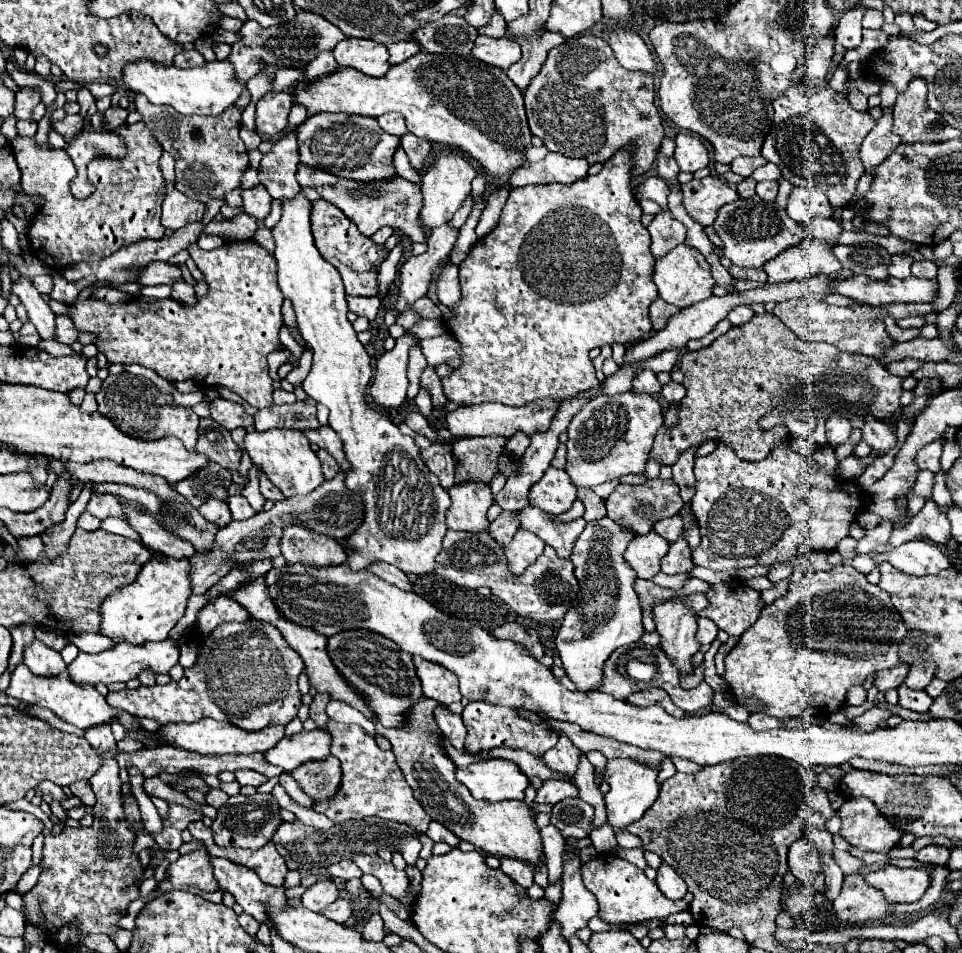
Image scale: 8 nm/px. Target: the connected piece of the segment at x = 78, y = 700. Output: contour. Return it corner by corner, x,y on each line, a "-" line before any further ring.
21,662
21,664
13,670
11,684
9,684
9,688
5,690
5,694
11,696
11,698
17,698
19,702
23,702
23,704
27,704
27,706
31,706
31,704
45,706
45,708
53,710
53,712
55,712
59,718
63,718
65,722
69,722
69,724
73,724
73,726
77,726
77,728
83,728
83,730
95,728
95,726
101,726
101,724
111,724
113,720
119,720
119,722
123,724
125,732
139,732
139,734
145,736
145,738
155,738
155,740
157,740
157,736
151,734
151,732
147,732
147,730
139,724
139,720
137,720
135,716
131,716
131,714
125,712
125,710
111,708
111,706
105,702
105,698
103,698
93,686
87,686
87,684
85,684
85,686
79,686
79,684
75,684
75,682
69,678
67,670
61,672
61,674
57,674
57,676
35,676
35,674

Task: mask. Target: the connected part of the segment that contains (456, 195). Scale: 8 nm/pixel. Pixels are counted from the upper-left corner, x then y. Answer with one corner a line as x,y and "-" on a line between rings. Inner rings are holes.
443,150
439,152
425,168
427,174
423,174
423,208
421,208
421,222
427,228
441,226
443,222
449,222
455,214
455,210
463,204
467,194
471,192
471,180
477,176
475,168
465,160
463,156

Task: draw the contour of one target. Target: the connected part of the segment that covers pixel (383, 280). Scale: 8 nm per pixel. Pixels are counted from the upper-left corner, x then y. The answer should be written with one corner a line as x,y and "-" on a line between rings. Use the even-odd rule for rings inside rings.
399,240
397,242
397,246
389,252
389,258
381,264
381,268
379,268
379,296
387,290
387,286
395,280
395,276
397,276
397,266
399,266
399,262
401,262
401,256
403,256
403,242

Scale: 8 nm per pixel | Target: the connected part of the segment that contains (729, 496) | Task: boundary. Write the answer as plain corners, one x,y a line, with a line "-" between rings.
785,442
777,446
761,462
745,462
735,458
729,446
719,444
717,450
695,462
695,496
691,508
701,526
701,544
691,550
695,566
705,566
715,572
731,572
757,564
773,564
797,554
797,546
806,544
810,550
831,552
841,538
847,536
849,524
863,508
863,496
853,482
839,482
825,474
815,460
809,460
791,450

